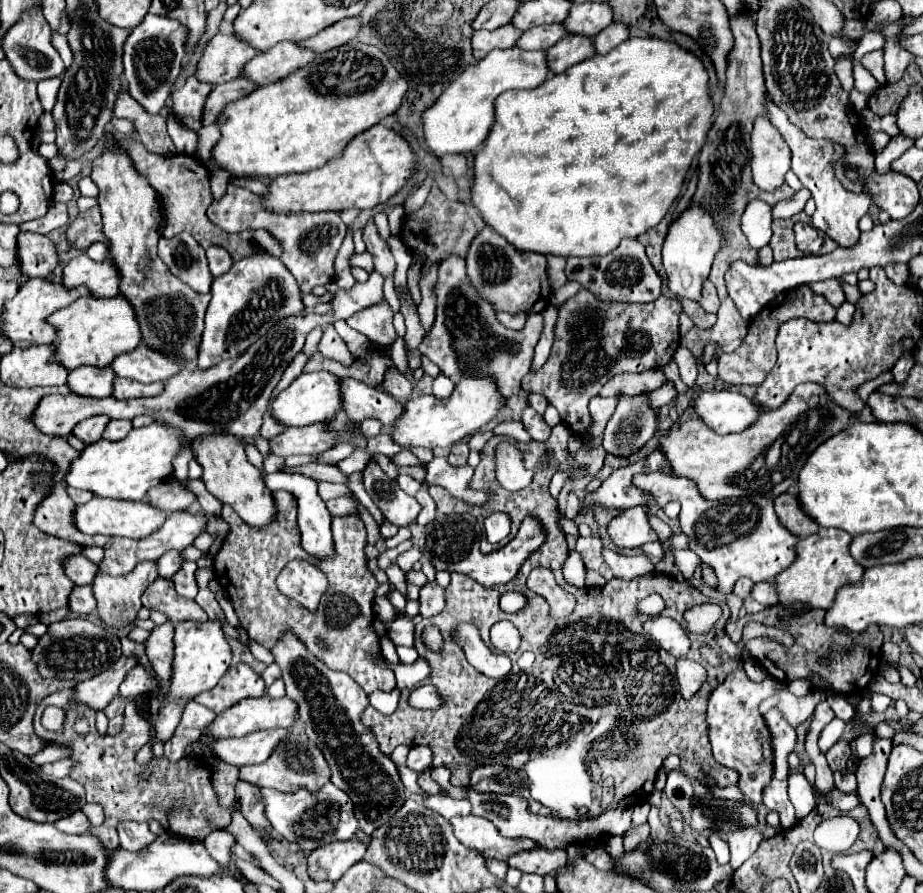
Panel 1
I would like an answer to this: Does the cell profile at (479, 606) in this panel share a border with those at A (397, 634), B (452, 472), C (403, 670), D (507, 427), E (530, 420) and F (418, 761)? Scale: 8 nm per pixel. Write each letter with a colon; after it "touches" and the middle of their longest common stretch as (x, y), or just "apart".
A: touches (414, 635)
B: touches (460, 498)
C: touches (428, 667)
D: touches (514, 438)
E: touches (546, 440)
F: touches (429, 748)

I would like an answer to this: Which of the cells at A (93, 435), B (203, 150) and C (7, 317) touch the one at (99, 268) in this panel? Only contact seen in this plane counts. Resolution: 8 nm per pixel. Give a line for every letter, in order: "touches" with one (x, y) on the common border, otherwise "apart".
A: apart
B: apart
C: touches (74, 288)

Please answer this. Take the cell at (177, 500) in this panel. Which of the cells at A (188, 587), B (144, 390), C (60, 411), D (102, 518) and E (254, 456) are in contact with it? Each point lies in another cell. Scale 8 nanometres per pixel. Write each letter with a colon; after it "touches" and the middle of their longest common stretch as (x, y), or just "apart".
A: apart
B: apart
C: touches (193, 493)
D: touches (155, 507)
E: apart

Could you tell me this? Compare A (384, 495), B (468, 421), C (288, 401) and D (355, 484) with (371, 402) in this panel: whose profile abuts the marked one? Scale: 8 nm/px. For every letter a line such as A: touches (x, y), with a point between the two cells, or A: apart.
A: apart
B: touches (396, 416)
C: touches (339, 393)
D: apart

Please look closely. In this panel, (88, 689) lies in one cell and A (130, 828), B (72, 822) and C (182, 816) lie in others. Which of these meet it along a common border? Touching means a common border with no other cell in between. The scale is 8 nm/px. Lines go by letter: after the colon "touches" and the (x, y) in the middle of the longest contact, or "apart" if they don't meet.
A: apart
B: apart
C: touches (81, 703)

